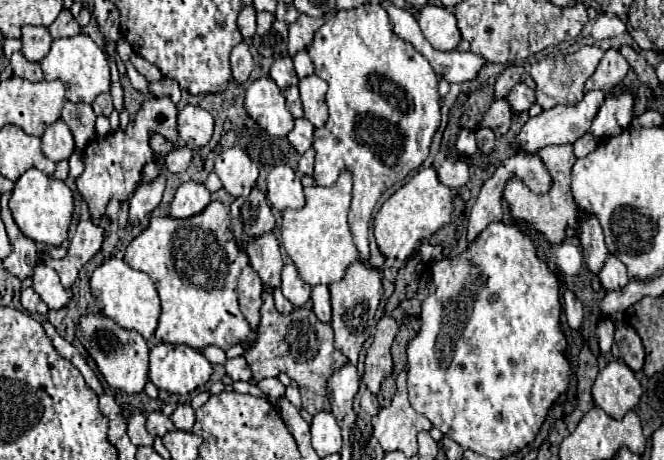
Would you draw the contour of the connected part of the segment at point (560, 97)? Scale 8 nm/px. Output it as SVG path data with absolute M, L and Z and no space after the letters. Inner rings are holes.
M581 47L579 51L571 55L557 55L555 59L545 59L539 63L533 63L529 73L533 81L537 83L535 87L535 101L543 109L551 109L555 105L575 105L579 99L583 99L583 85L585 81L595 73L603 53L599 47Z

